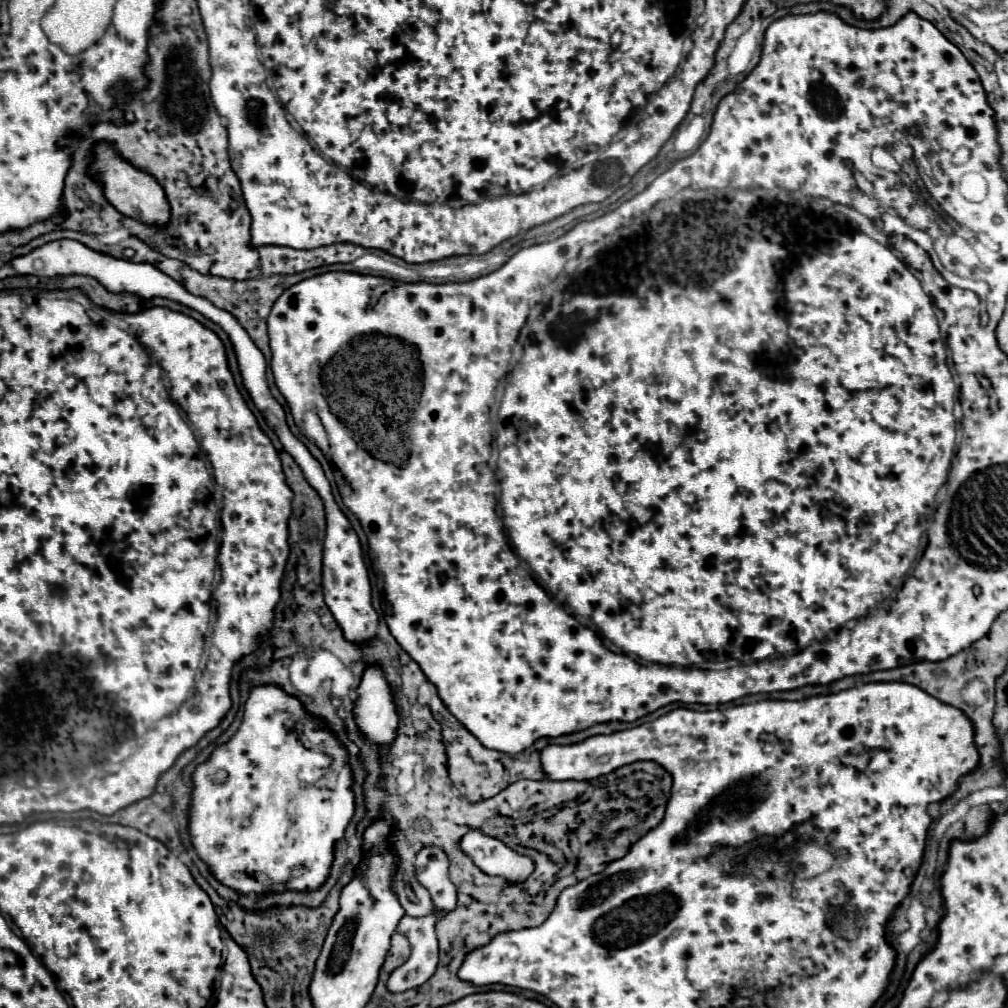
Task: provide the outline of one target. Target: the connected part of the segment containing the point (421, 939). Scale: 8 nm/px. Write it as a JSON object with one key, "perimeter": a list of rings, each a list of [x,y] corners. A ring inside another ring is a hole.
{"perimeter":[[[431,914],[425,918],[403,918],[399,922],[397,930],[409,938],[413,952],[409,960],[403,966],[399,966],[387,980],[391,982],[389,990],[393,994],[419,988],[437,970],[437,938],[435,938],[437,918],[439,914]]]}

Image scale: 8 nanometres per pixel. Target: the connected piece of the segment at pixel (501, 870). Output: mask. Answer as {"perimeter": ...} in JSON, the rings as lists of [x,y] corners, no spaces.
{"perimeter":[[[479,834],[477,858],[481,858],[481,870],[489,870],[491,876],[499,876],[509,884],[525,882],[533,872],[533,862],[529,856],[507,848],[503,842],[485,834]]]}

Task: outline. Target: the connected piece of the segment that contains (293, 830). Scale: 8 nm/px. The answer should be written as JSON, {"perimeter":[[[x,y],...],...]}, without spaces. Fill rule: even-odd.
{"perimeter":[[[275,686],[253,688],[237,734],[227,744],[217,746],[207,764],[197,766],[189,814],[191,840],[201,860],[213,870],[215,878],[239,894],[319,888],[333,862],[333,844],[343,836],[355,812],[355,798],[351,792],[353,780],[345,748],[339,744],[335,734],[331,734],[331,740],[327,740],[331,746],[327,744],[319,750],[307,750],[297,732],[305,732],[309,722],[313,720],[305,714],[297,698],[287,696]],[[221,770],[227,772],[227,780],[211,780],[211,776]]]}

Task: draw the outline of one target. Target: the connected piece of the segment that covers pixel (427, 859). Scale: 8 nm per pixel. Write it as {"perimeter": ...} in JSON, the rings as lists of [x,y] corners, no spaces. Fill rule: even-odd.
{"perimeter":[[[427,846],[417,854],[415,874],[419,882],[429,890],[435,910],[445,914],[455,908],[455,886],[449,882],[449,858],[441,848]]]}

